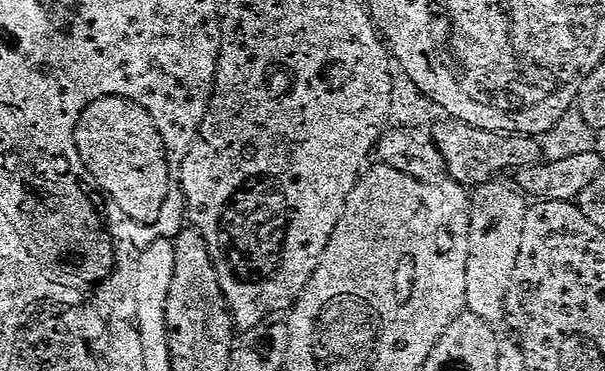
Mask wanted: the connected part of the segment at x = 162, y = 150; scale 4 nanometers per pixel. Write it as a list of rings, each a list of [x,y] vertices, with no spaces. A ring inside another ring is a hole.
[[[111,100],[105,101],[105,103],[95,104],[94,109],[92,109],[87,118],[87,126],[81,128],[78,132],[78,144],[82,148],[82,155],[84,156],[88,171],[92,172],[98,186],[107,194],[106,197],[110,201],[119,204],[119,207],[127,213],[127,216],[131,217],[133,221],[150,226],[157,226],[157,223],[160,222],[163,210],[169,204],[169,191],[174,191],[175,188],[175,172],[169,169],[169,152],[170,149],[167,145],[161,140],[158,139],[158,133],[156,133],[154,127],[151,123],[151,116],[145,115],[145,112],[142,112],[140,107],[125,103],[121,100]]]

